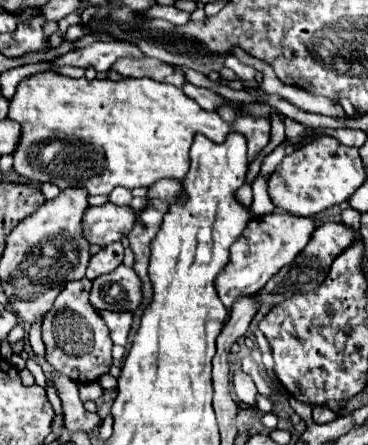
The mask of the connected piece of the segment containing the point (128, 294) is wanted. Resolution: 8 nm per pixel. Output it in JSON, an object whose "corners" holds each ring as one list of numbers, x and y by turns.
{"corners":[[124,264,92,282,90,302,98,310,136,312,142,304,142,282,136,272]]}

